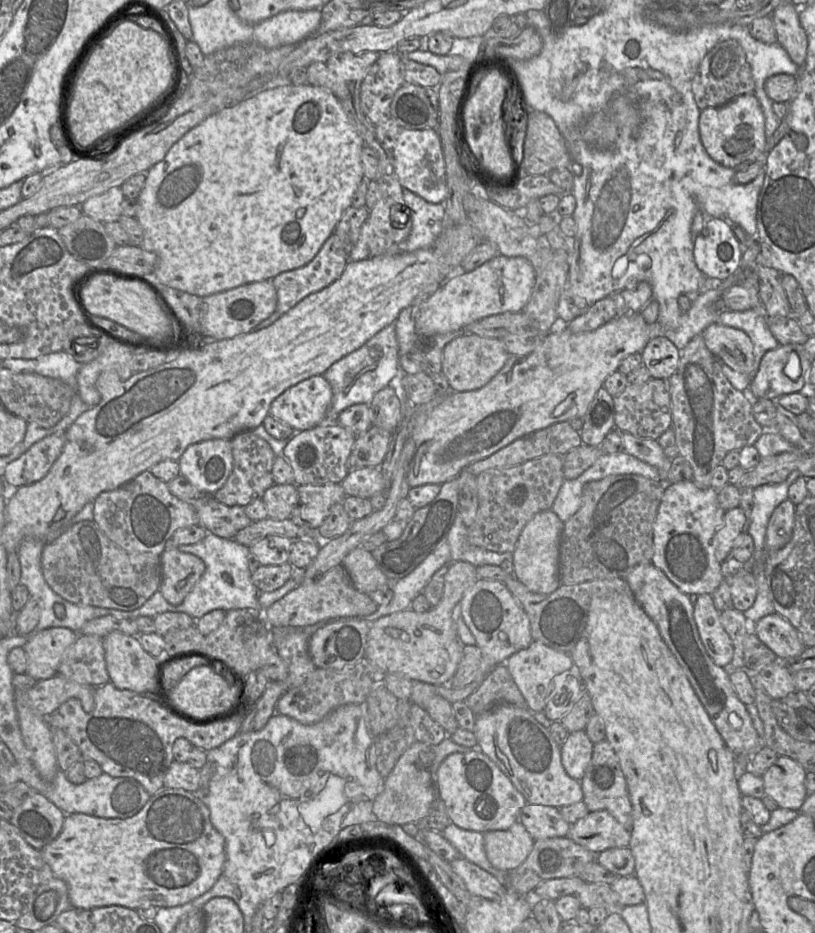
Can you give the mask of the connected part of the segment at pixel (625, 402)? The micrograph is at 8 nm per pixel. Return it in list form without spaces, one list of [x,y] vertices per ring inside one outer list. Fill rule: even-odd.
[[[651,378],[642,385],[627,385],[622,393],[614,397],[614,425],[617,430],[658,440],[672,426],[669,379]]]

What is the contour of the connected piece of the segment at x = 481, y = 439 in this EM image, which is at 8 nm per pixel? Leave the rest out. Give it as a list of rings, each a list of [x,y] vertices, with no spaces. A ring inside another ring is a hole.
[[[639,312],[624,313],[590,332],[573,333],[567,329],[567,327],[557,327],[552,332],[544,335],[540,345],[530,354],[525,356],[510,355],[501,370],[485,386],[473,391],[450,392],[445,400],[431,412],[424,424],[413,431],[412,438],[416,444],[416,452],[410,463],[407,475],[407,481],[410,488],[425,484],[442,485],[456,477],[461,470],[466,468],[469,464],[492,455],[518,438],[559,422],[569,421],[573,418],[583,418],[596,392],[603,386],[605,379],[617,371],[620,363],[627,356],[640,353],[652,338],[657,337],[660,334],[661,329],[657,322],[648,324]]]

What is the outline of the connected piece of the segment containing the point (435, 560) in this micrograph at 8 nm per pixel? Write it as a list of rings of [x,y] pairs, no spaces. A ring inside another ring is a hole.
[[[443,540],[438,546],[418,565],[410,574],[399,579],[393,586],[393,597],[386,606],[378,609],[365,617],[358,617],[366,622],[374,622],[377,619],[410,608],[415,597],[422,594],[423,589],[432,576],[444,565],[451,561],[451,550],[448,540]]]

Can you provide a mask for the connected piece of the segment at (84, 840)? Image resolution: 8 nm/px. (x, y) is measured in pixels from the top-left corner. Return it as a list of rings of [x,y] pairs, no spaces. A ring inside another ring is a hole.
[[[163,788],[151,795],[139,812],[128,818],[67,814],[58,836],[40,852],[54,875],[66,883],[71,907],[92,910],[118,905],[136,910],[180,906],[210,890],[222,873],[226,842],[212,825],[209,809],[195,793]]]

